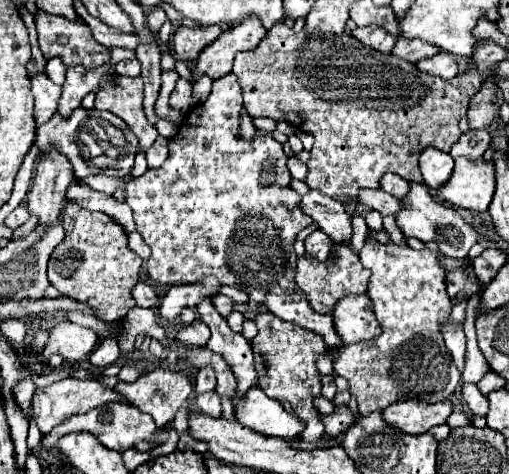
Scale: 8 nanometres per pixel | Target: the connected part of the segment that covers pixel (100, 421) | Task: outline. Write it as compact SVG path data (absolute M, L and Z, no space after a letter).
M112 401L112 403L100 405L100 407L96 407L96 409L88 411L88 413L84 413L84 415L74 415L72 419L60 423L60 425L54 427L48 435L42 437L40 445L42 445L46 451L52 451L54 443L56 443L62 435L72 433L72 431L88 431L88 433L92 433L96 439L100 439L100 443L102 443L104 447L108 447L108 449L132 449L136 441L148 441L148 439L152 439L152 437L156 435L156 431L160 431L160 433L158 433L158 445L162 445L162 443L166 441L166 437L168 437L168 429L166 429L166 427L158 427L158 425L154 423L154 419L152 419L148 413L140 411L138 407L134 407L134 405L130 405L130 403Z

